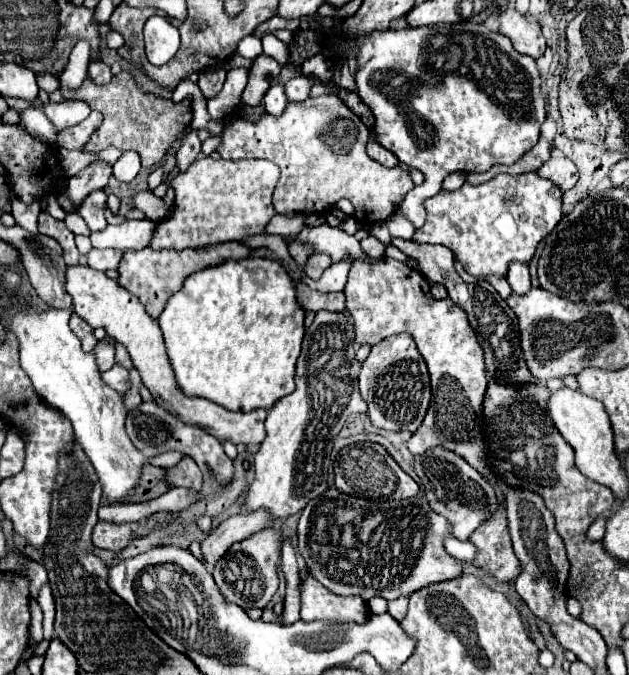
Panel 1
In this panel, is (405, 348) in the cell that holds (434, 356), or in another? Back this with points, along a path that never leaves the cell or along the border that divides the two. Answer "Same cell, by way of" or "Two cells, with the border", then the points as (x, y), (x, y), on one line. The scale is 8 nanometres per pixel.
Two cells, with the border (372, 346), (389, 337), (408, 333), (412, 335), (419, 353), (425, 359), (430, 375), (432, 399), (421, 426), (413, 433)

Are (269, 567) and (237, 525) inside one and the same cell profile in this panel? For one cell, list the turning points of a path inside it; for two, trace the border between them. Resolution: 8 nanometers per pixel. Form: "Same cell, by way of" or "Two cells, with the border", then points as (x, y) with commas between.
Two cells, with the border (211, 568), (219, 562), (219, 559), (223, 558), (223, 555), (226, 554), (233, 543), (247, 539), (247, 537), (266, 528), (273, 528)

